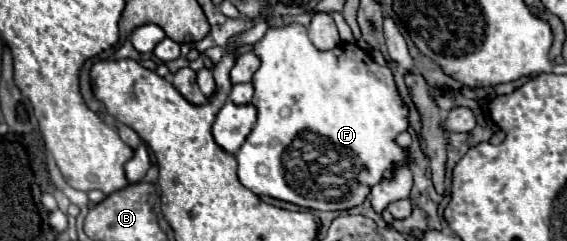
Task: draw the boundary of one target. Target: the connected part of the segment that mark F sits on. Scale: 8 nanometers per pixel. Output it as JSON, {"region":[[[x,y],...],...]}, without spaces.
{"region":[[[289,24],[289,26],[283,26],[283,28],[269,28],[267,34],[255,44],[253,50],[261,60],[261,66],[257,70],[257,80],[253,82],[253,86],[255,86],[253,104],[257,108],[257,122],[255,122],[251,134],[247,136],[245,144],[235,154],[237,164],[239,164],[239,182],[245,188],[249,188],[255,194],[265,194],[265,196],[285,200],[285,202],[291,202],[291,204],[297,204],[297,206],[303,206],[303,208],[311,208],[311,210],[349,210],[349,208],[361,206],[367,200],[371,188],[381,184],[383,180],[391,178],[399,166],[411,164],[409,150],[401,148],[395,142],[395,138],[409,128],[409,106],[405,104],[405,100],[399,94],[393,72],[385,66],[379,66],[363,48],[359,48],[357,44],[341,42],[333,50],[317,50],[313,46],[313,42],[309,40],[305,26]]]}

